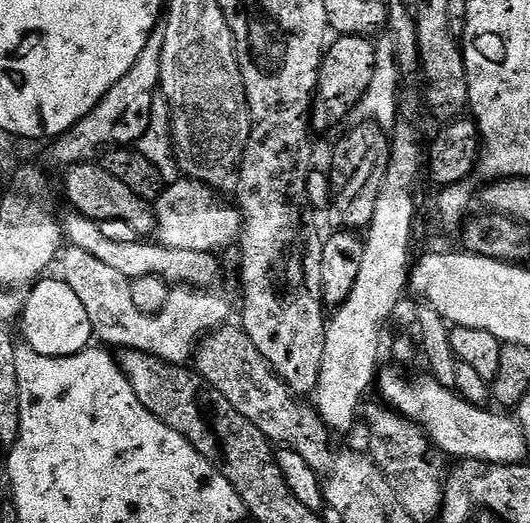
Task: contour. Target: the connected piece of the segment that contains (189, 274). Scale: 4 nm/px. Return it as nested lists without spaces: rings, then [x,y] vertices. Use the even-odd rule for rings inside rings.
[[[78,213],[62,216],[61,226],[63,238],[70,246],[85,249],[87,253],[93,253],[97,261],[104,265],[110,265],[114,271],[121,273],[126,279],[140,279],[156,275],[161,277],[169,285],[186,285],[207,289],[212,286],[219,267],[215,264],[216,256],[209,251],[186,251],[185,249],[169,249],[158,241],[138,242],[114,242],[106,238],[102,233],[100,220],[90,219]]]

